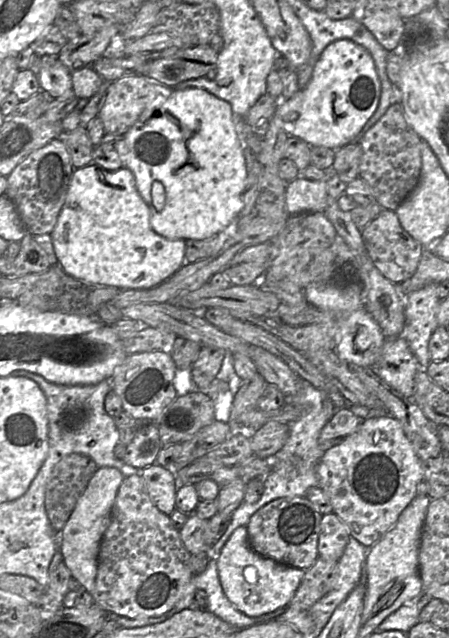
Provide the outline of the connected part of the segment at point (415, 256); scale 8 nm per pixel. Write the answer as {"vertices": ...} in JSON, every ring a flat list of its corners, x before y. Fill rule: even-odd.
{"vertices":[[383,209,362,230,362,237,375,267,389,281,400,284,415,273,423,246,402,228,395,211]]}

